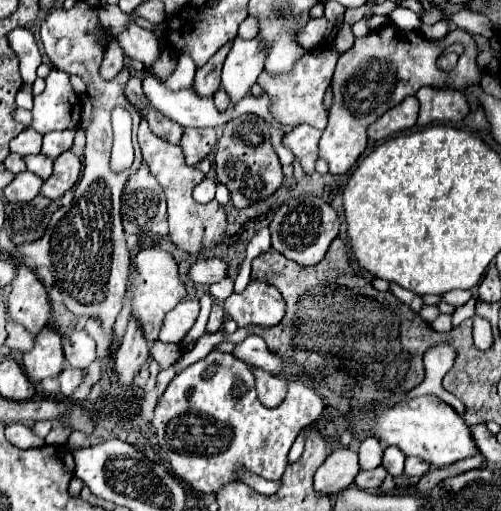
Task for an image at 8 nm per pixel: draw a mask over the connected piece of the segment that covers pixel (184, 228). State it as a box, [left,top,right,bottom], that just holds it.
[139,120,225,254]

